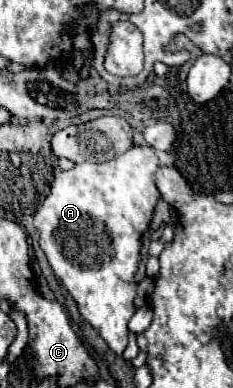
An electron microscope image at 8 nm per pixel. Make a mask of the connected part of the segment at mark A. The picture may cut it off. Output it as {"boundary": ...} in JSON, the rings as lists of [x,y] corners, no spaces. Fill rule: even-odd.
{"boundary":[[[132,147],[126,153],[114,157],[106,163],[92,165],[76,165],[74,169],[56,173],[56,179],[50,187],[50,195],[44,199],[40,209],[34,215],[34,227],[40,235],[40,247],[46,253],[46,259],[54,271],[54,275],[62,281],[66,291],[74,297],[80,315],[88,321],[98,335],[108,343],[108,347],[122,355],[128,343],[128,321],[134,307],[136,283],[134,273],[140,261],[142,233],[152,221],[154,205],[160,199],[160,193],[154,185],[154,173],[158,169],[158,157],[152,147]]]}

